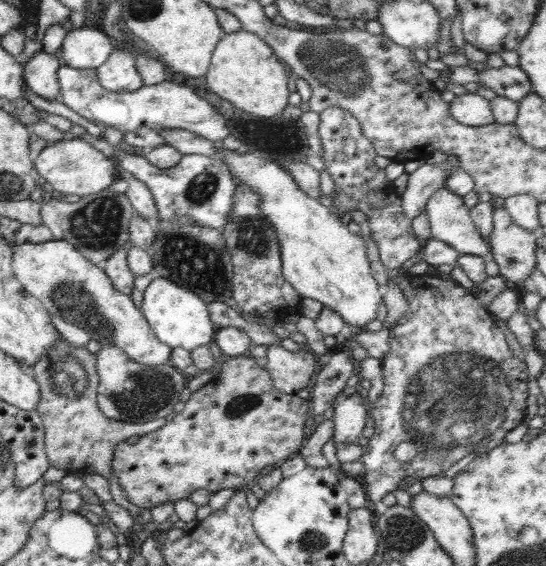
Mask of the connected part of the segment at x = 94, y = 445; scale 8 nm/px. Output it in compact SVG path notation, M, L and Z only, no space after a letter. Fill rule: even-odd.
M59 336L58 342L45 351L41 359L28 370L34 371L34 380L39 384L40 398L35 408L45 426L45 453L49 466L63 468L68 474L94 470L109 482L112 502L130 511L136 523L152 521L150 509L132 504L120 486L118 477L112 472L113 452L119 442L130 436L148 434L164 426L166 417L154 419L144 424L122 422L106 418L97 405L99 376L95 367L97 354L89 353L85 346L74 347Z

